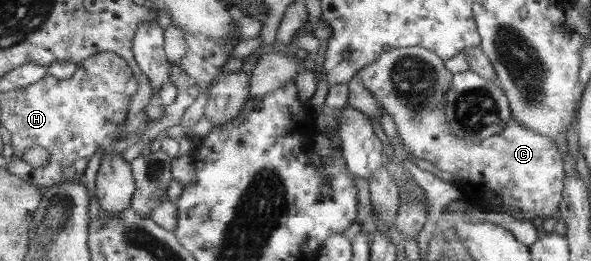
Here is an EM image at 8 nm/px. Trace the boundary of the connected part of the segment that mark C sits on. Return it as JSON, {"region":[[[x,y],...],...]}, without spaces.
{"region":[[[417,45],[391,48],[358,74],[395,119],[404,147],[437,169],[455,173],[471,208],[500,211],[537,221],[558,216],[565,194],[566,174],[563,169],[565,160],[555,139],[531,131],[525,123],[513,117],[500,134],[486,140],[469,143],[453,133],[446,107],[455,73],[434,51]]]}

